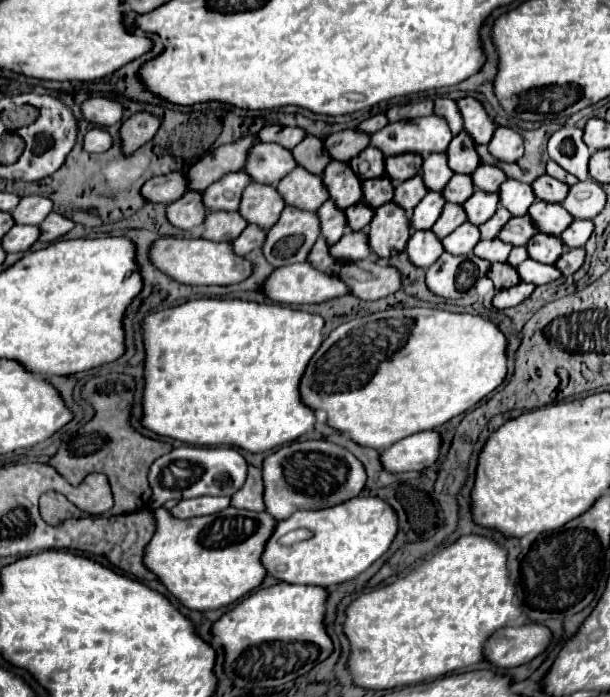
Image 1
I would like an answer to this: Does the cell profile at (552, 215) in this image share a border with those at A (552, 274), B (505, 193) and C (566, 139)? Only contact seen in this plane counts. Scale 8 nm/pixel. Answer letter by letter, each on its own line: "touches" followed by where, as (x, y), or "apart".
A: apart
B: touches (530, 206)
C: apart

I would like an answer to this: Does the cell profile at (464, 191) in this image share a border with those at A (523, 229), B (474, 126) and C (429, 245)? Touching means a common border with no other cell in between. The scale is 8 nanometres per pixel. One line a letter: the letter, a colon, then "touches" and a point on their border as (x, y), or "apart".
A: apart
B: apart
C: apart

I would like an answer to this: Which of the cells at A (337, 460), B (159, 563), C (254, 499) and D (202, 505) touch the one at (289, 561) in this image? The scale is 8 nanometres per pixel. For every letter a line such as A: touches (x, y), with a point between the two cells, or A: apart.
A: touches (320, 508)
B: touches (265, 547)
C: apart
D: apart

